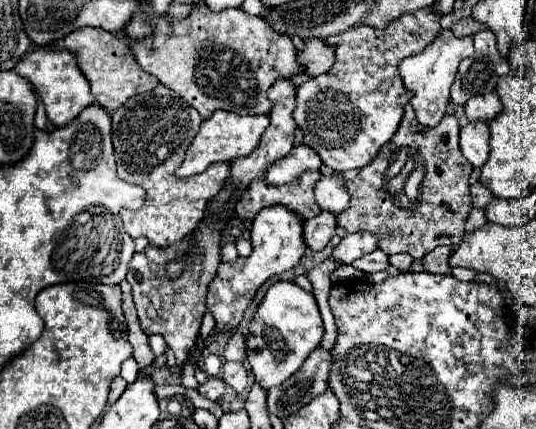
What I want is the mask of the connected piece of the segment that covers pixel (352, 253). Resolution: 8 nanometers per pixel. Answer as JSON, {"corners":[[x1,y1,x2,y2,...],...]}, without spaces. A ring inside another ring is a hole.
{"corners":[[363,231,363,233,353,233,353,235,345,235,341,239,341,243,333,249,335,259,339,259,341,263,349,265,351,261,355,261,357,257,363,257,371,251,377,249,377,235]]}

